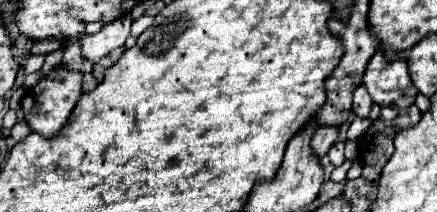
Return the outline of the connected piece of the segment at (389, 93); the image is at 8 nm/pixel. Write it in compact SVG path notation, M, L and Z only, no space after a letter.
M380 50L368 62L368 68L364 72L364 84L372 100L380 106L396 104L398 108L406 108L408 104L414 104L414 98L418 94L408 76L406 60L390 60Z

